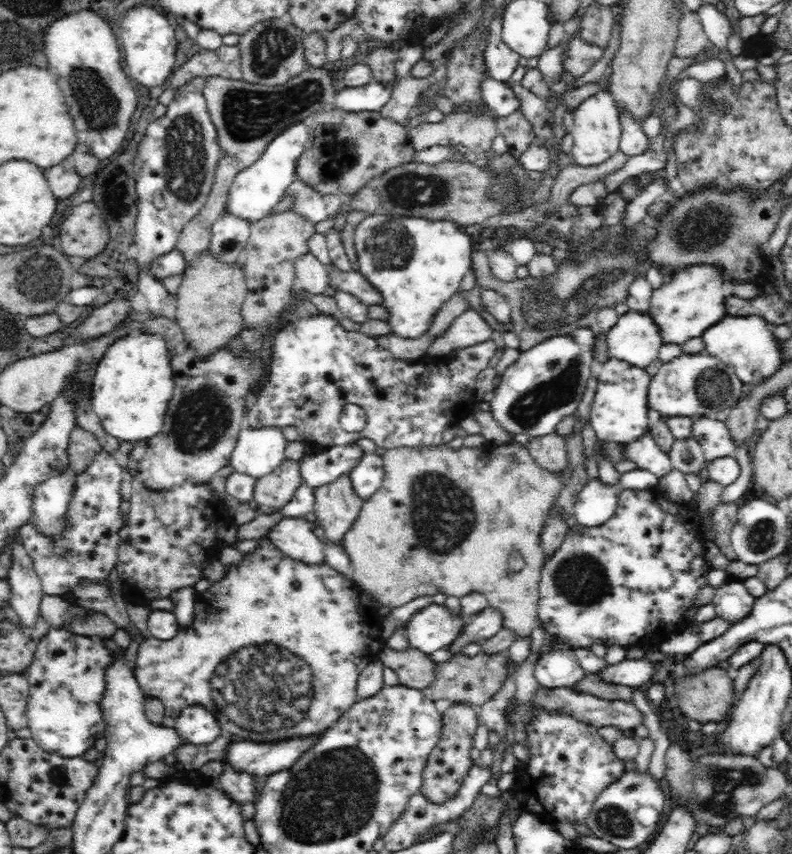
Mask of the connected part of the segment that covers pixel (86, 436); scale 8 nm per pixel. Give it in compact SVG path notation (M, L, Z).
M79 425L70 430L70 440L68 440L68 460L74 468L74 472L80 474L92 463L92 458L100 450L100 444L94 434L82 429Z

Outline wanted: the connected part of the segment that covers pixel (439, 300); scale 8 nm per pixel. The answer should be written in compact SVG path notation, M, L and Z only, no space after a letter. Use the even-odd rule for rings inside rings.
M374 213L364 218L364 220L357 225L354 232L354 246L356 247L356 256L358 256L358 272L366 279L366 282L368 282L370 286L376 289L376 292L380 293L382 301L379 302L379 305L382 306L382 308L386 310L386 314L388 314L388 316L386 316L386 326L388 326L390 334L400 336L400 338L422 338L422 336L432 328L436 312L442 308L445 302L450 300L450 297L457 294L461 280L471 265L472 242L470 240L470 234L462 234L452 222L434 222L419 217Z

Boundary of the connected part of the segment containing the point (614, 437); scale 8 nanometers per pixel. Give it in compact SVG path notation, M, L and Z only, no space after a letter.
M609 357L603 362L597 379L590 419L598 441L606 445L623 445L638 440L648 431L649 411L645 407L645 396L651 376L643 368Z

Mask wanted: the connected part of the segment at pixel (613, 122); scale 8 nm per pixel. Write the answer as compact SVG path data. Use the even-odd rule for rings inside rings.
M608 89L596 91L594 96L588 97L574 108L573 146L571 158L574 163L585 167L595 167L612 159L619 150L621 139L621 124L619 121L619 110L616 101Z

